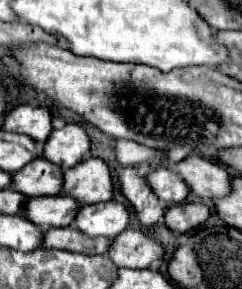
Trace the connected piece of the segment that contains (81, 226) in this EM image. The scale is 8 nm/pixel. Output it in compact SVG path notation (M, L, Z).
M109 200L103 204L83 206L77 212L77 222L73 222L73 228L89 236L115 238L129 226L129 216L131 214L123 204Z

